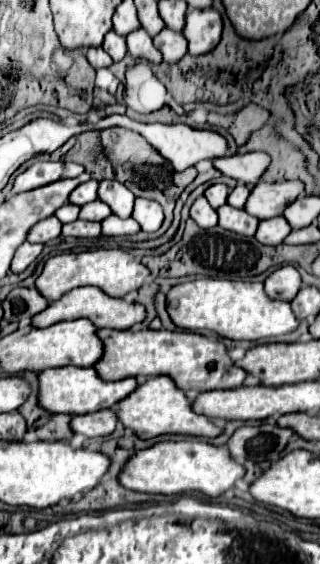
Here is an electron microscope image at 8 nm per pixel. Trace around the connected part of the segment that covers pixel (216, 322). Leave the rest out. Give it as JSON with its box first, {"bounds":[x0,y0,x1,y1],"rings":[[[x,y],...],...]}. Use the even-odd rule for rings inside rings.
{"bounds":[166,277,298,341],"rings":[[[206,277],[178,283],[166,293],[166,311],[172,323],[180,329],[208,329],[226,339],[258,341],[264,337],[290,333],[298,327],[298,319],[292,317],[290,303],[268,299],[262,282],[246,282],[240,279]]]}

